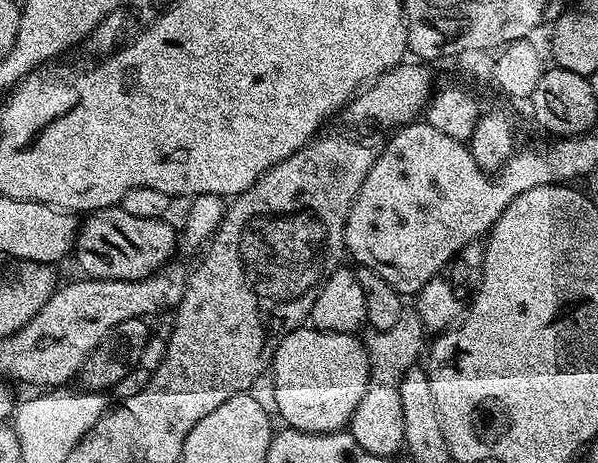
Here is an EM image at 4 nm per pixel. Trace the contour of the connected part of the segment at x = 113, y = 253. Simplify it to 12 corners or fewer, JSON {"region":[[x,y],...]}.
{"region":[[99,209],[77,230],[86,278],[144,281],[174,260],[160,217]]}

